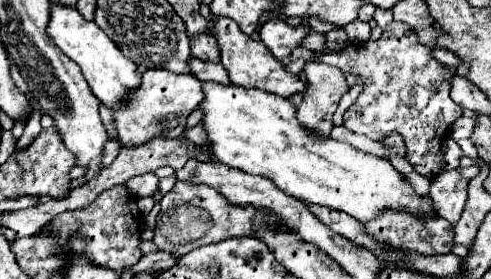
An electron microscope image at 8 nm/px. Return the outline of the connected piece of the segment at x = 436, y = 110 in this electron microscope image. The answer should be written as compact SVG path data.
M391 22L379 40L349 44L339 52L315 54L313 50L297 46L289 54L289 64L285 64L285 70L291 70L291 74L301 74L307 62L325 62L363 80L363 90L357 102L345 112L343 126L347 130L363 134L371 140L381 140L387 132L395 130L405 140L407 160L411 166L423 176L439 174L441 144L449 134L449 126L461 116L463 108L449 96L447 80L451 70L431 56L431 48L423 46L407 24Z

